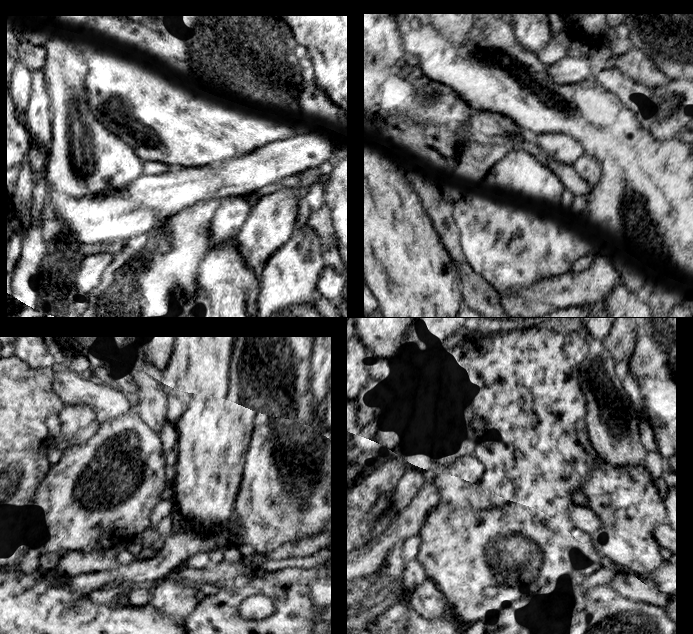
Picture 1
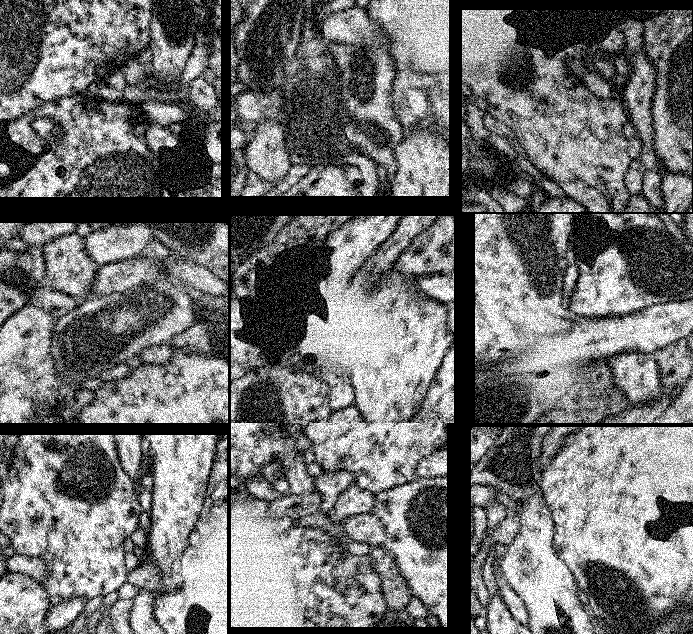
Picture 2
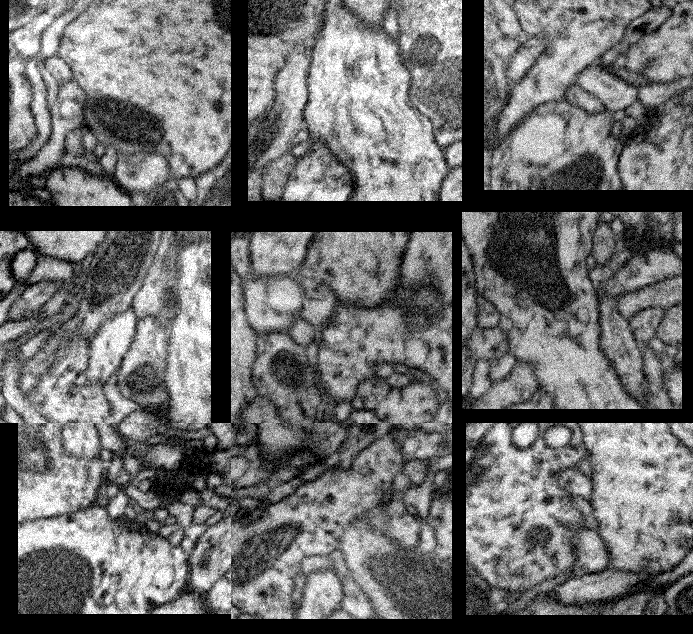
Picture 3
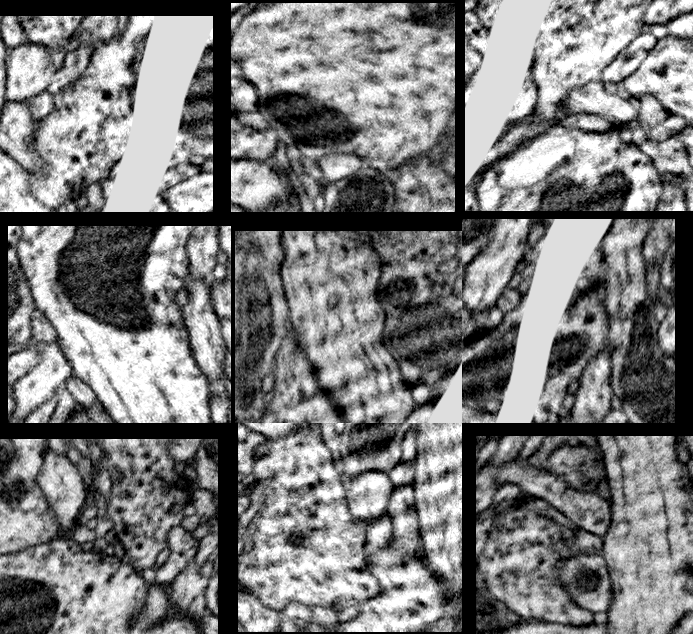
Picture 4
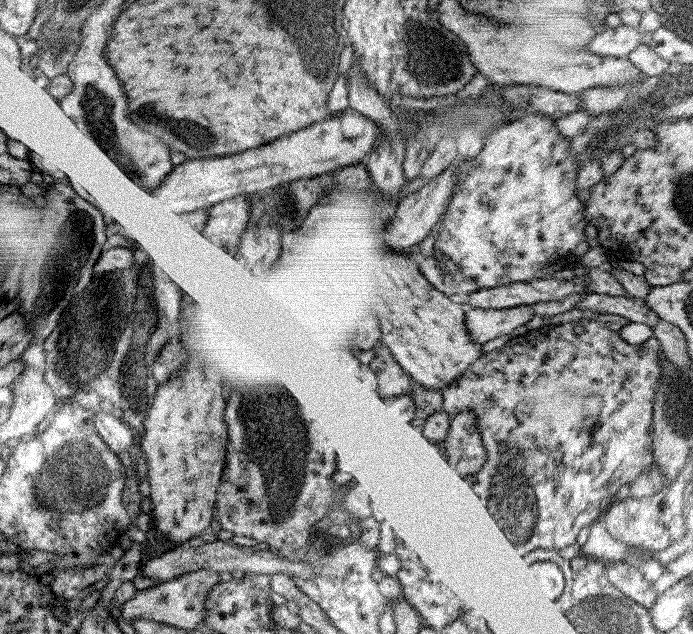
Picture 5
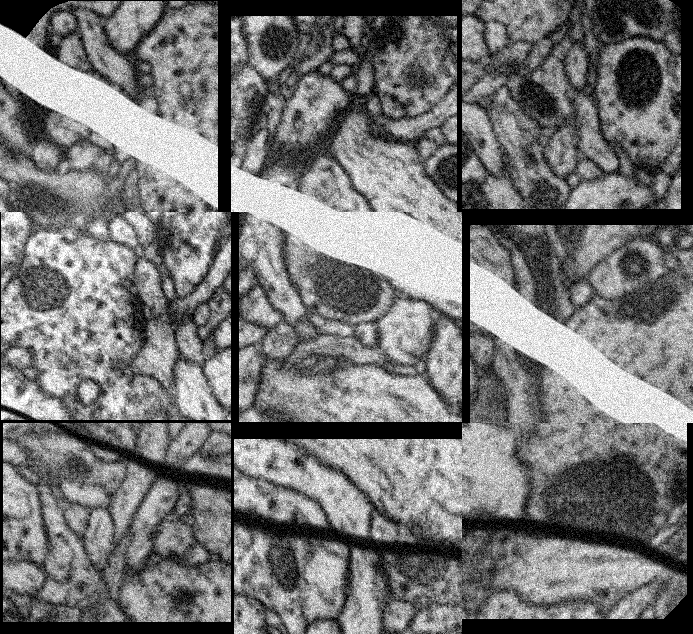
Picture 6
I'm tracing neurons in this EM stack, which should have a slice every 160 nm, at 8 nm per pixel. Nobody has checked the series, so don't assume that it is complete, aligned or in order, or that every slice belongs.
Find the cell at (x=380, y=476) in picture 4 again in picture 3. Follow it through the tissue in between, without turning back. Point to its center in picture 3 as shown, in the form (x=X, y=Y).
(x=110, y=345)

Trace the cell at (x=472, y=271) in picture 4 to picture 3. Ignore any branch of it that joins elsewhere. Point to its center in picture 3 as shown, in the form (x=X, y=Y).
(x=286, y=426)

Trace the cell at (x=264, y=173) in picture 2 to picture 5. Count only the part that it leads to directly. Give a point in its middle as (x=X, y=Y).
(x=32, y=402)

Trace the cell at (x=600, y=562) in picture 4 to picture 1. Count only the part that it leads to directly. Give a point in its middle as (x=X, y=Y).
(x=635, y=586)

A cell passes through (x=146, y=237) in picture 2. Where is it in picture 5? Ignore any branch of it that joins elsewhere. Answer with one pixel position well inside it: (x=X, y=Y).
(x=621, y=42)

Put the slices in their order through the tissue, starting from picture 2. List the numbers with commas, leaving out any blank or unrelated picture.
2, 5, 1, 6, 3, 4

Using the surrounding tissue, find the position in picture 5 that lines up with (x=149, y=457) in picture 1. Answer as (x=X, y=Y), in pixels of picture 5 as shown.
(x=116, y=457)

